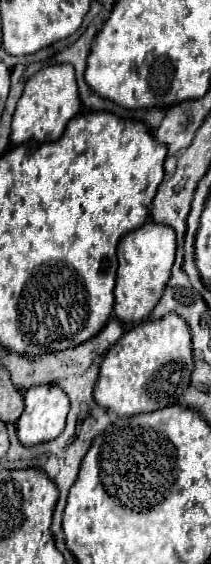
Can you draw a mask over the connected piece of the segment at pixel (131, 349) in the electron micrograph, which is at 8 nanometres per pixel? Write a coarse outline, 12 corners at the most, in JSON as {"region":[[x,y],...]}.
{"region":[[179,315],[135,325],[93,389],[119,417],[179,403],[191,333]]}

